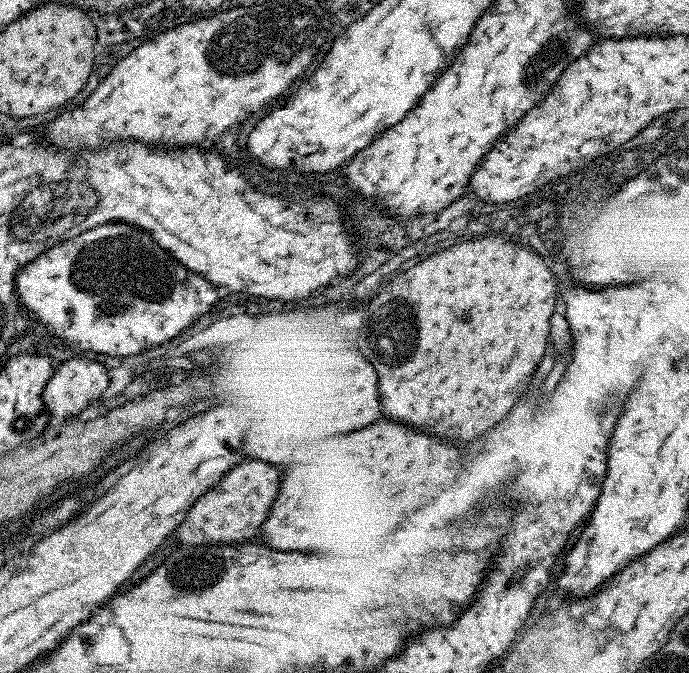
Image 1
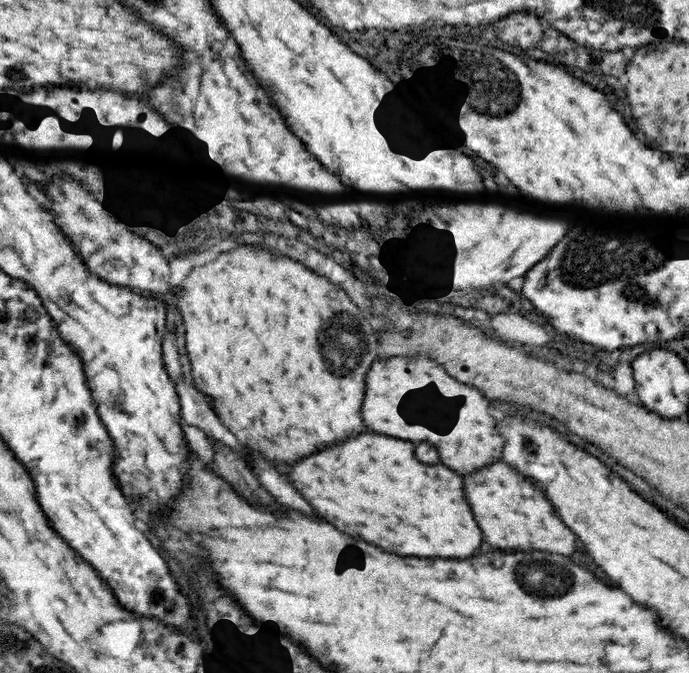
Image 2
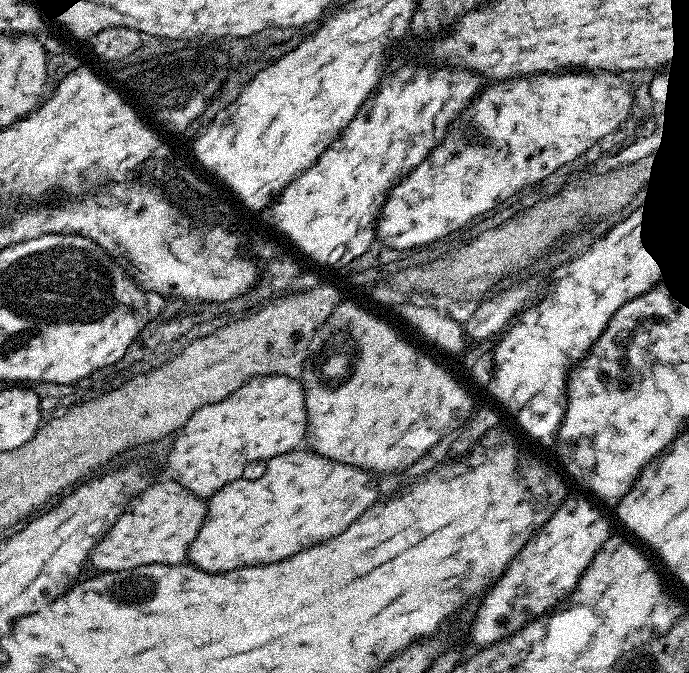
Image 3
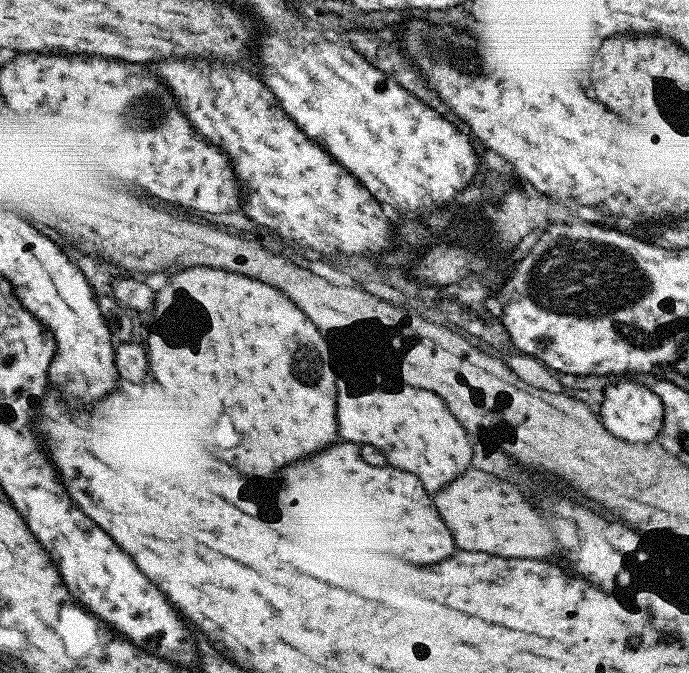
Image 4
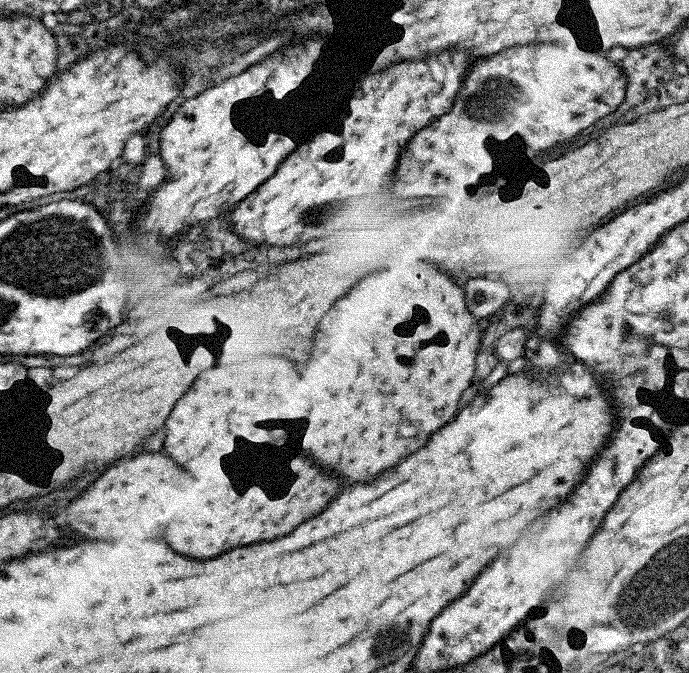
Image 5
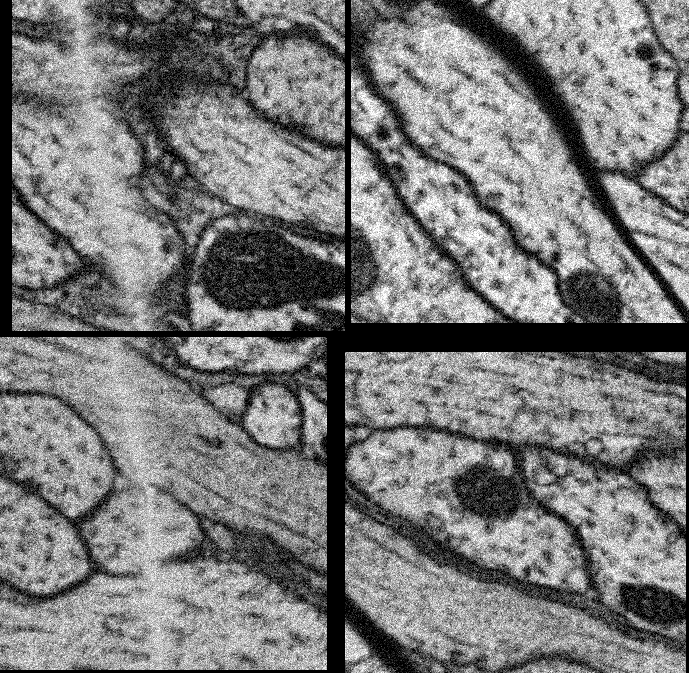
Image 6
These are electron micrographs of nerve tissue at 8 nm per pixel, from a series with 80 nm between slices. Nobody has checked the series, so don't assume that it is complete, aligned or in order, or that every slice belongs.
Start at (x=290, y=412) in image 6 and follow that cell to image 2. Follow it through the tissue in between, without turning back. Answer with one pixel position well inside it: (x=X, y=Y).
(x=664, y=383)

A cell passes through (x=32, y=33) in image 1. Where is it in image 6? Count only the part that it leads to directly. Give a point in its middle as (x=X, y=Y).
(x=291, y=81)

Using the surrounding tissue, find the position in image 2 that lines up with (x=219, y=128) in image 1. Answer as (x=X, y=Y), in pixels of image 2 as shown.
(x=505, y=171)

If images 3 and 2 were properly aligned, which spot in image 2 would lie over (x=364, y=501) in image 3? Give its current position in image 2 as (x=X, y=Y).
(x=314, y=495)

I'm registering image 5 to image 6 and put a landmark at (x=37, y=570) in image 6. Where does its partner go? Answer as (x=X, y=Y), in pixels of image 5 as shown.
(x=209, y=539)

